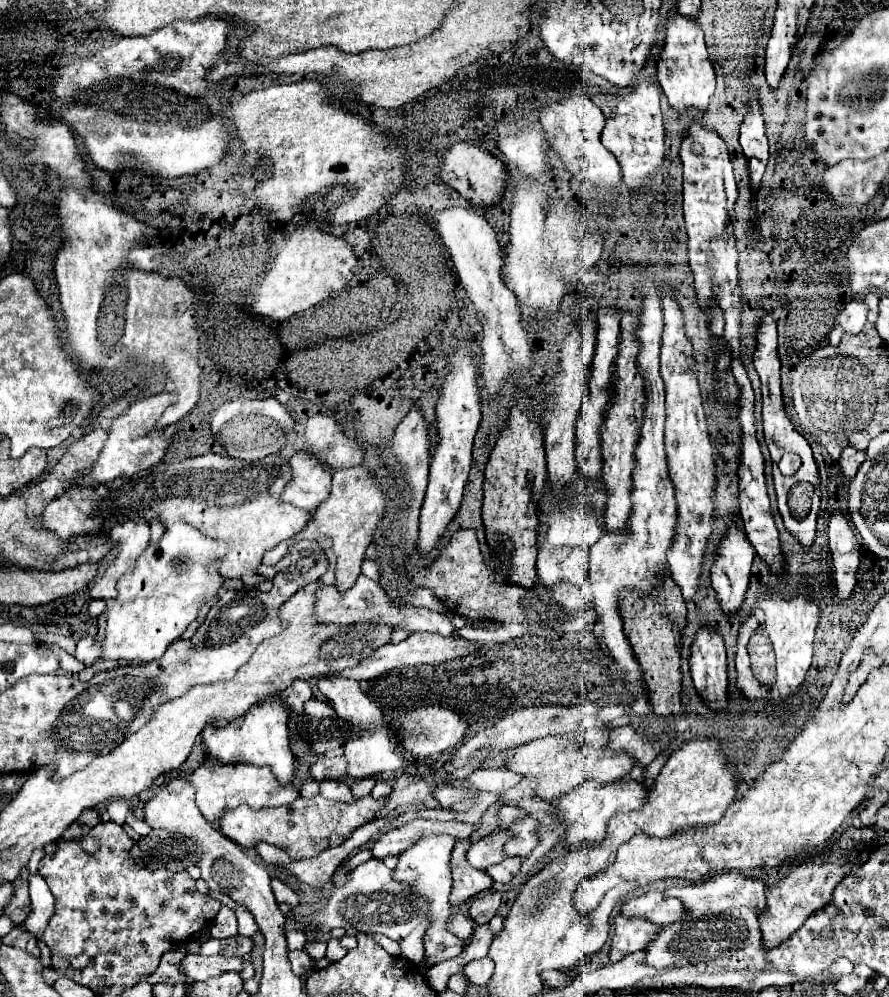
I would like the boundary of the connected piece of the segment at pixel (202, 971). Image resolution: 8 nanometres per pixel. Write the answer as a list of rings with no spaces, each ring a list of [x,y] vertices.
[[[186,955],[180,963],[178,969],[188,975],[192,981],[206,981],[214,975],[226,973],[226,971],[240,971],[242,969],[242,959],[240,957],[224,957],[224,955]]]

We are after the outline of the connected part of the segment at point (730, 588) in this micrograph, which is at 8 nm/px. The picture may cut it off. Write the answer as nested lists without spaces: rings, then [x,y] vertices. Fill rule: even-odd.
[[[732,525],[718,547],[718,561],[712,567],[712,587],[718,603],[728,617],[734,617],[746,599],[750,587],[750,565],[754,559],[754,547],[746,535]]]

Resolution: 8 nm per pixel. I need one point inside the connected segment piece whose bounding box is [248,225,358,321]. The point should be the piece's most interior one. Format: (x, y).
(310, 266)

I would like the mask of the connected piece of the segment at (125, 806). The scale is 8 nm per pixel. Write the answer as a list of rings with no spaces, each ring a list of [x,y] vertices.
[[[112,799],[104,803],[104,811],[110,815],[114,823],[126,823],[126,815],[134,813],[134,807],[130,805],[128,799]]]

